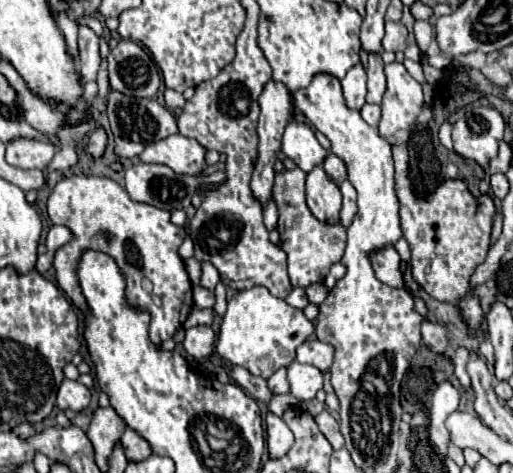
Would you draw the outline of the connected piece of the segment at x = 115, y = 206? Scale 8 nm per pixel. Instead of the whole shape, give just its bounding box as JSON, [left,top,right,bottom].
[48,176,192,344]

